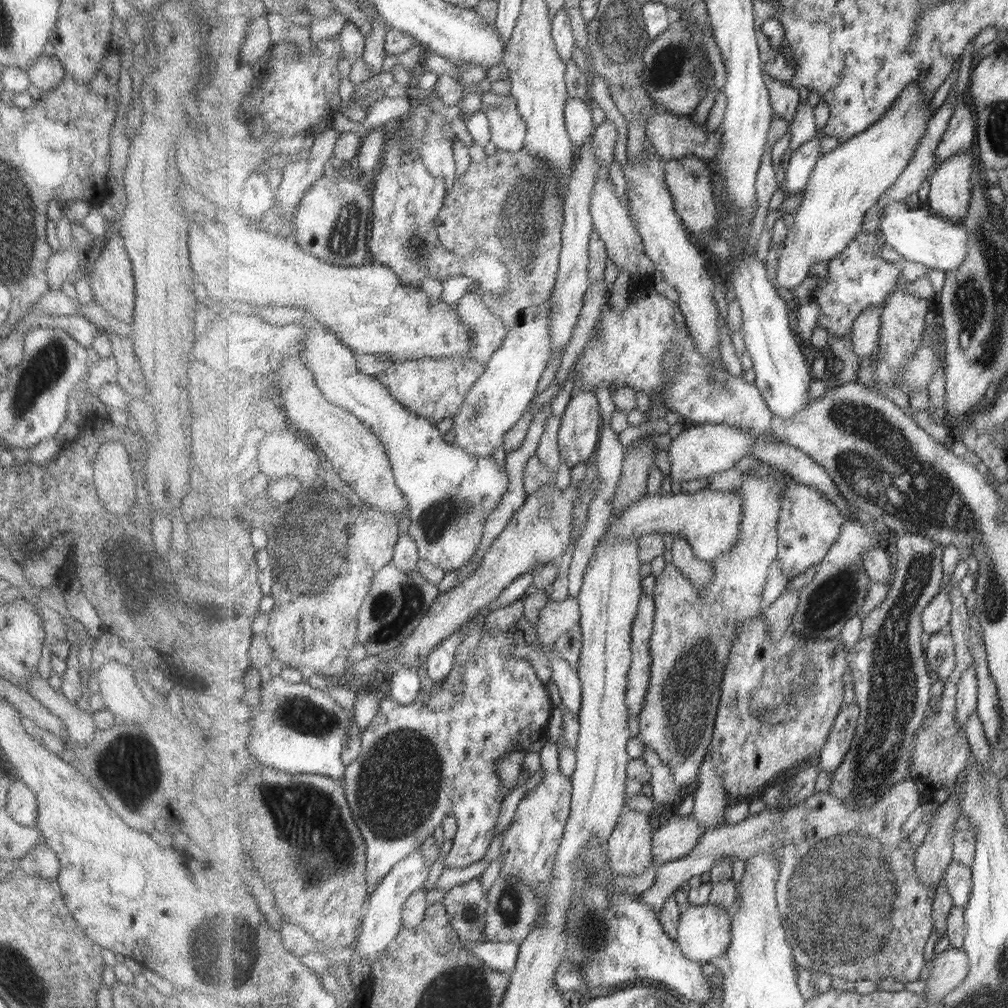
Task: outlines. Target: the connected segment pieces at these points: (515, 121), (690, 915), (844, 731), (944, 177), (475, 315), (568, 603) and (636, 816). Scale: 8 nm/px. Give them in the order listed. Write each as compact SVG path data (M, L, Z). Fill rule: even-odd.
M489 90L482 92L481 102L481 110L490 120L492 142L496 148L509 152L519 152L525 148L528 124L519 112L516 98Z
M715 903L701 906L687 906L679 919L678 945L689 960L700 964L712 962L713 959L724 957L732 943L733 908L726 909Z
M856 701L840 710L828 743L825 744L824 751L817 762L821 770L834 774L843 765L851 745L855 742L860 716L860 706Z
M973 149L951 156L929 177L928 201L931 212L947 220L961 223L972 202Z
M469 291L459 300L456 310L461 322L465 326L471 326L473 341L469 356L487 364L495 351L504 344L508 332L499 317L487 312L480 295L479 291L477 294Z
M549 597L545 607L539 612L536 624L542 644L555 644L559 636L569 632L576 624L580 626L581 619L578 599L568 597L562 601L552 601Z
M625 808L608 842L612 871L619 876L637 878L648 870L656 862L651 836L653 826L649 816Z

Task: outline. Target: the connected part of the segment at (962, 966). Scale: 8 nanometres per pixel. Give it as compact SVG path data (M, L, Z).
M949 947L930 962L933 969L925 980L923 996L939 1004L949 993L953 993L968 977L971 970L967 951L961 947Z

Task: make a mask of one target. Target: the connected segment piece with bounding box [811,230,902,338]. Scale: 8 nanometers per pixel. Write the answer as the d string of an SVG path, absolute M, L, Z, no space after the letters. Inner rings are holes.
M877 230L875 234L861 231L836 259L828 262L828 276L819 279L818 286L811 295L821 305L817 327L825 329L829 335L849 338L861 313L873 306L883 308L902 278L900 263L891 264L881 256L884 245L886 236L881 230Z

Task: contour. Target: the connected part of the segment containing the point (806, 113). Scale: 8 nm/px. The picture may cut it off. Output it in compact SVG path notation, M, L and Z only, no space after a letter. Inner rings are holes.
M807 99L800 100L797 112L793 120L789 122L788 128L790 133L789 148L793 152L821 133L816 123L814 107L809 104Z

